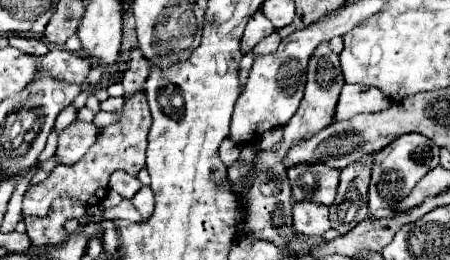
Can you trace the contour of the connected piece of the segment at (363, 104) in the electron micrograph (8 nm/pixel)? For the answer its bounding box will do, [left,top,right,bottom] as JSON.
[336,85,392,121]

